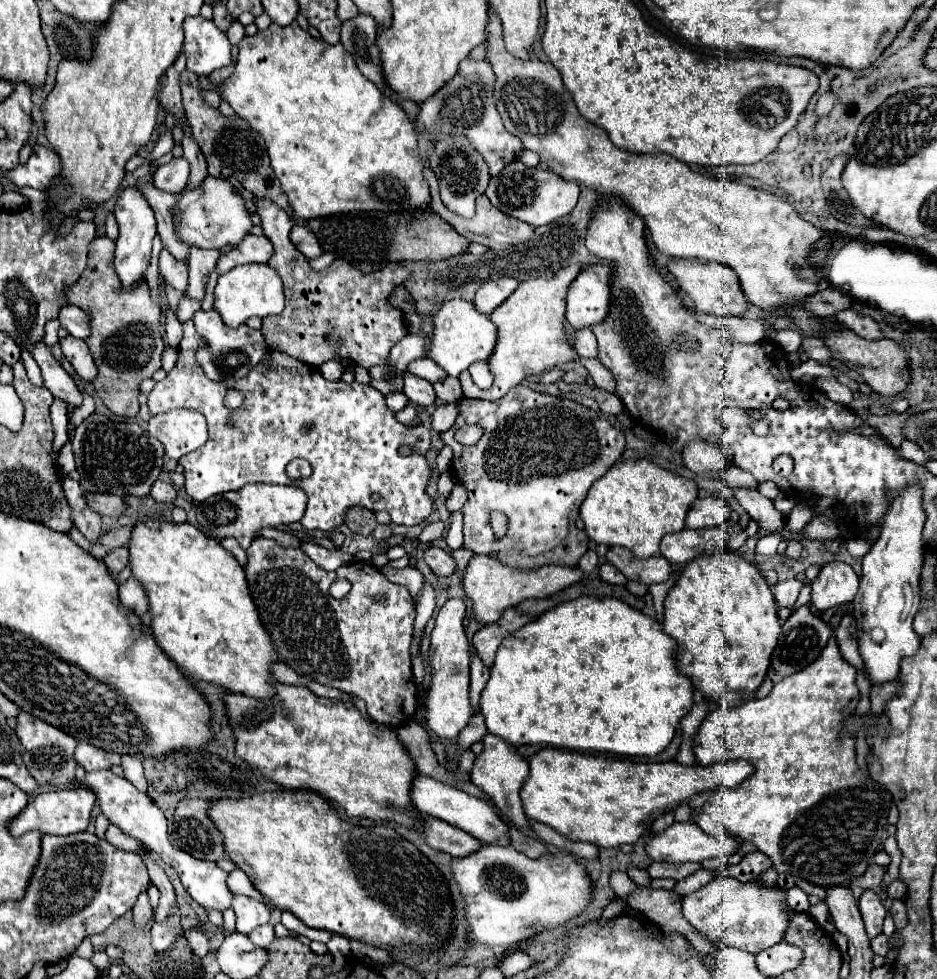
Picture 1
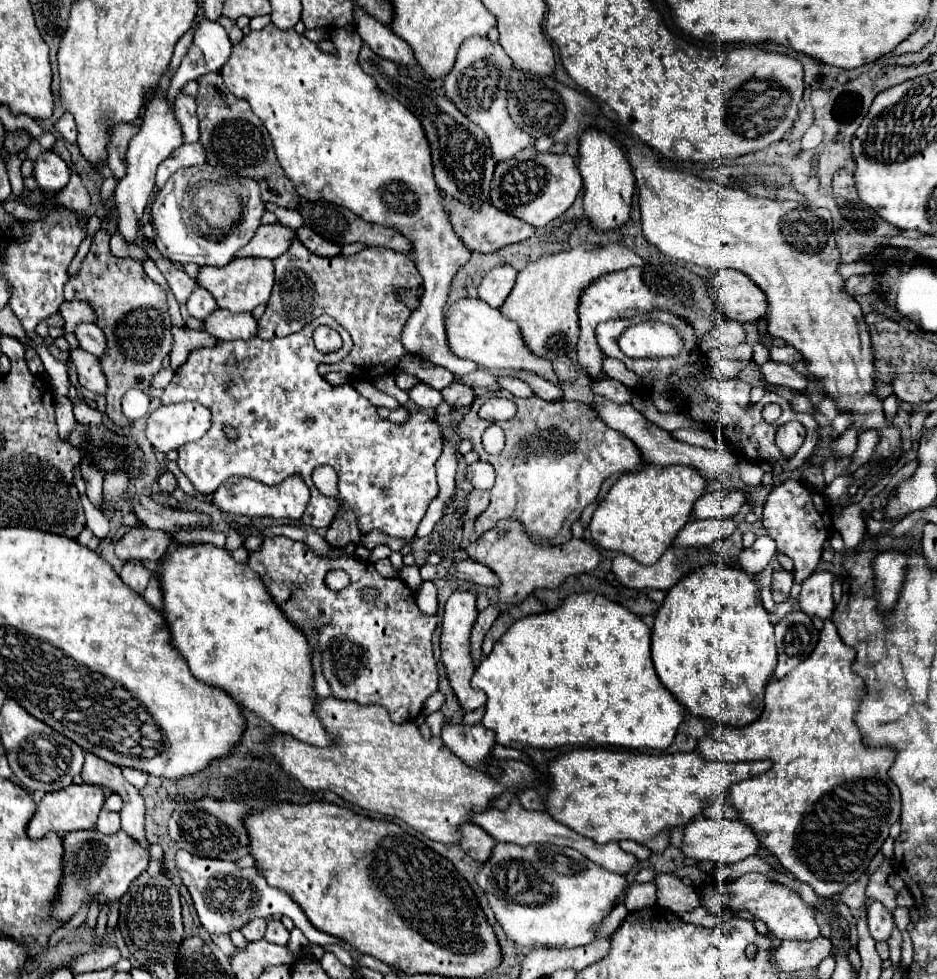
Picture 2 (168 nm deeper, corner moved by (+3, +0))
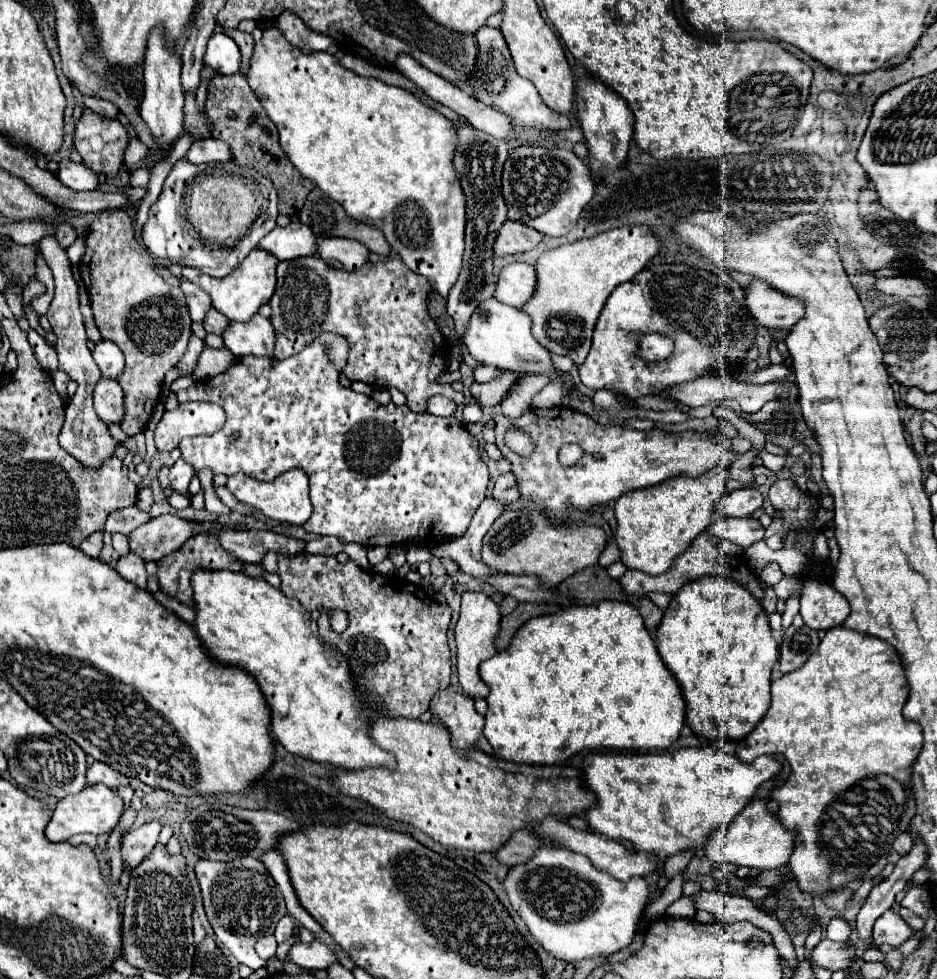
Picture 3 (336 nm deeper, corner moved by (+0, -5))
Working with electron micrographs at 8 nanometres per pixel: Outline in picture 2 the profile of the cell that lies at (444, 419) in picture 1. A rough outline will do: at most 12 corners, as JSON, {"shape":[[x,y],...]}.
{"shape":[[453,380],[441,390],[451,408],[473,404],[475,390]]}

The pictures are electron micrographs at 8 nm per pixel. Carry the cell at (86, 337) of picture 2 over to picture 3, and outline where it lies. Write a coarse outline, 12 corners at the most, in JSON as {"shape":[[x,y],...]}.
{"shape":[[112,341],[92,351],[104,377],[118,379],[124,353]]}

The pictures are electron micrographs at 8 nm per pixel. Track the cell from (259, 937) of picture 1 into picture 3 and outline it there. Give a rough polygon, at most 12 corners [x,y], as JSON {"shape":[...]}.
{"shape":[[290,915],[278,921],[274,937],[278,943],[286,941],[294,931]]}

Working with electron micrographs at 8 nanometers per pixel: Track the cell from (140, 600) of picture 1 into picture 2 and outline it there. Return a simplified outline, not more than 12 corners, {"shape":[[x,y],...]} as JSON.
{"shape":[[125,564],[119,578],[139,596],[151,572],[141,564]]}

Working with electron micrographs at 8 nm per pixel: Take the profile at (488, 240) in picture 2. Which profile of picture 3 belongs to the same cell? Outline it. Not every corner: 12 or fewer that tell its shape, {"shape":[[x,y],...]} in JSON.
{"shape":[[506,221],[494,243],[494,255],[532,251],[542,233]]}

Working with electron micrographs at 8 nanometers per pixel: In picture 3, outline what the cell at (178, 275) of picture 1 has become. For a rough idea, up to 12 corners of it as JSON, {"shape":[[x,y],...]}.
{"shape":[[182,281],[190,317],[202,323],[212,307],[204,289]]}

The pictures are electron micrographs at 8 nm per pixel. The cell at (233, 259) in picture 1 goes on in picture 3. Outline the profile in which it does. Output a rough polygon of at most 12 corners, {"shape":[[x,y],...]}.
{"shape":[[308,225],[276,227],[260,249],[280,261],[316,255],[318,237]]}

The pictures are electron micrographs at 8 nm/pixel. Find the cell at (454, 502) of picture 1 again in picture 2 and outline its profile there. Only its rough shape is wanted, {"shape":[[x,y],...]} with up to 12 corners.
{"shape":[[471,490],[461,518],[475,520],[489,506],[487,490]]}

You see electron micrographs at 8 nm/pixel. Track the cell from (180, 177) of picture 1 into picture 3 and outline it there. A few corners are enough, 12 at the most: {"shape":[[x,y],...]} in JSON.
{"shape":[[220,139],[196,141],[190,163],[228,161],[232,151]]}

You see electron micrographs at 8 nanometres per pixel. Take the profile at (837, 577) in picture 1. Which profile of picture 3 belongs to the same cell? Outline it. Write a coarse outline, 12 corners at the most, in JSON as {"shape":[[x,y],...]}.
{"shape":[[806,581],[800,615],[816,631],[844,623],[848,601],[828,583]]}

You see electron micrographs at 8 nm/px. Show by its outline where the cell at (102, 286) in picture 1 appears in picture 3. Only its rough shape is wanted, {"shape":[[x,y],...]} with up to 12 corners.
{"shape":[[132,217],[90,223],[78,267],[96,327],[126,355],[126,417],[146,429],[192,319],[182,279]]}

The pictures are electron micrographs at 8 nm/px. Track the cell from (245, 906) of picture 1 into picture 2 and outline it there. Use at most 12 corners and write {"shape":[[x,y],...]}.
{"shape":[[255,918],[241,926],[241,934],[261,940],[267,918]]}

